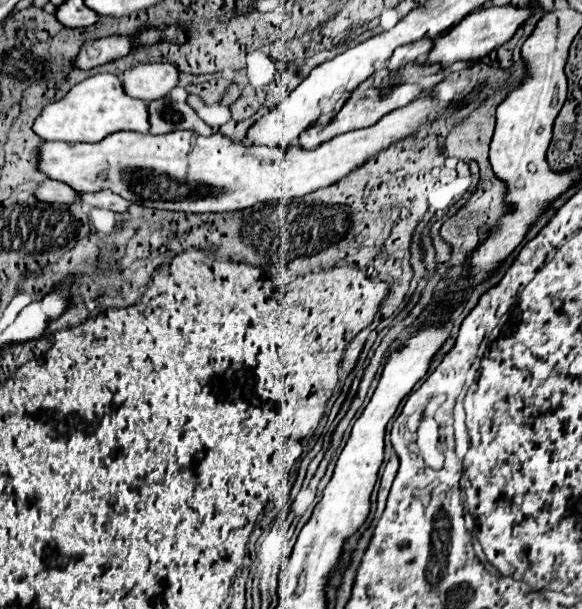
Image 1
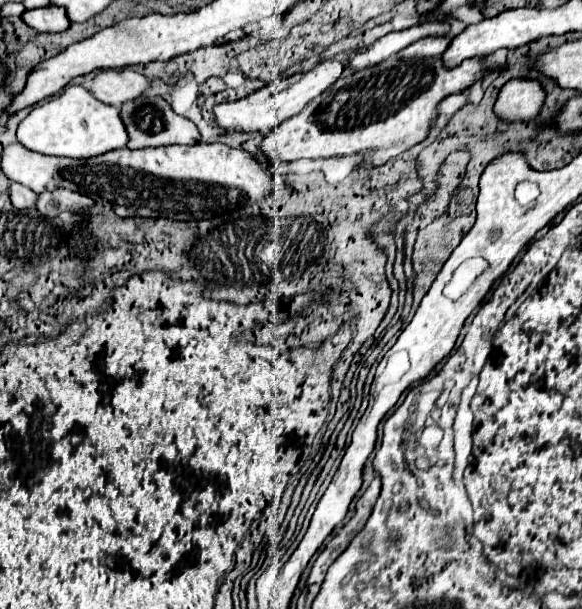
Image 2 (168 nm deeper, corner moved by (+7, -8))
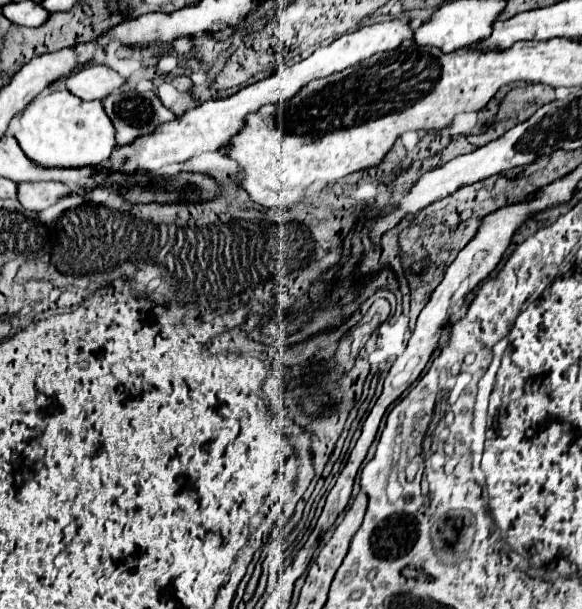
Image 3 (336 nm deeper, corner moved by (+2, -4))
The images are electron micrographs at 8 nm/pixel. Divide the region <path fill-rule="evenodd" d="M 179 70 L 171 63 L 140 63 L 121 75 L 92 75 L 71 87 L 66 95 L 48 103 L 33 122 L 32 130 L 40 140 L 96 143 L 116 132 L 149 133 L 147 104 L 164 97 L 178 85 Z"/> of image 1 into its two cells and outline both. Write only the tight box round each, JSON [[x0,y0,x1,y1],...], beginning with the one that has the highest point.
[[119,63,179,104],[32,73,149,143]]

